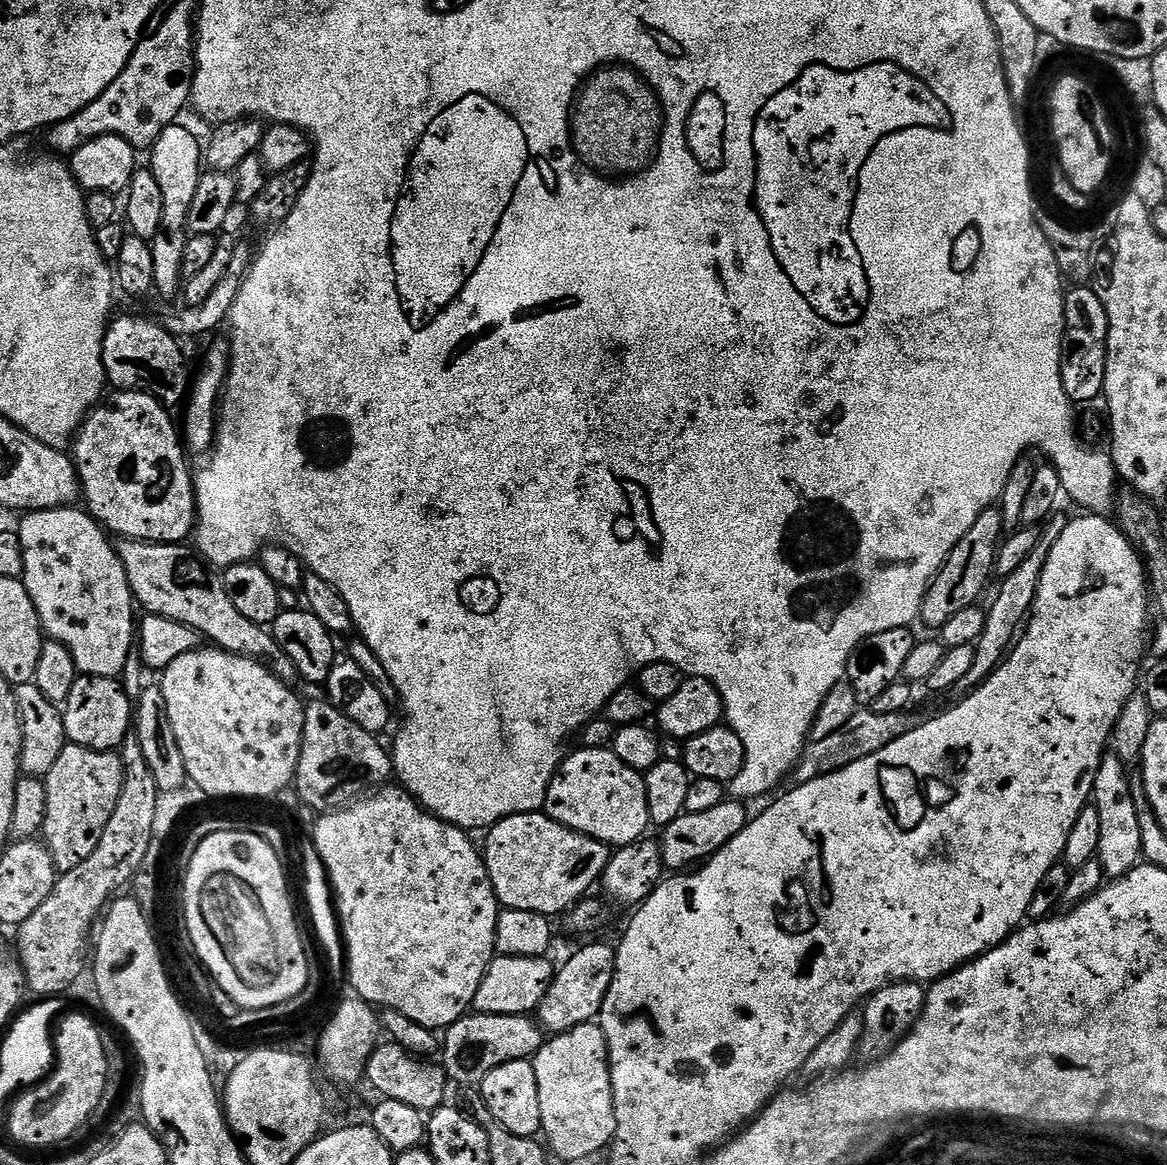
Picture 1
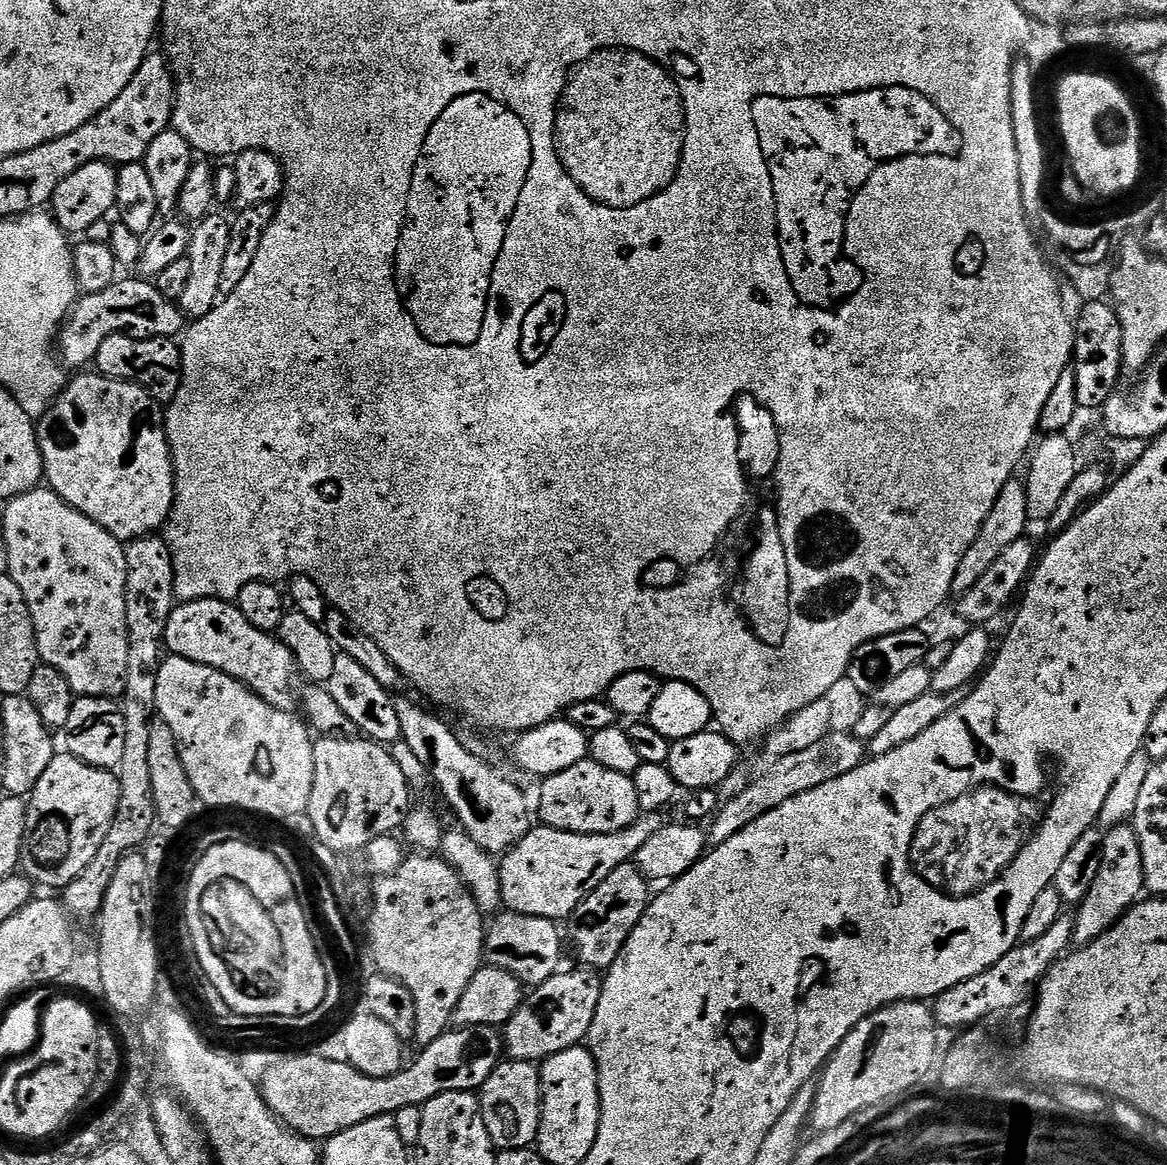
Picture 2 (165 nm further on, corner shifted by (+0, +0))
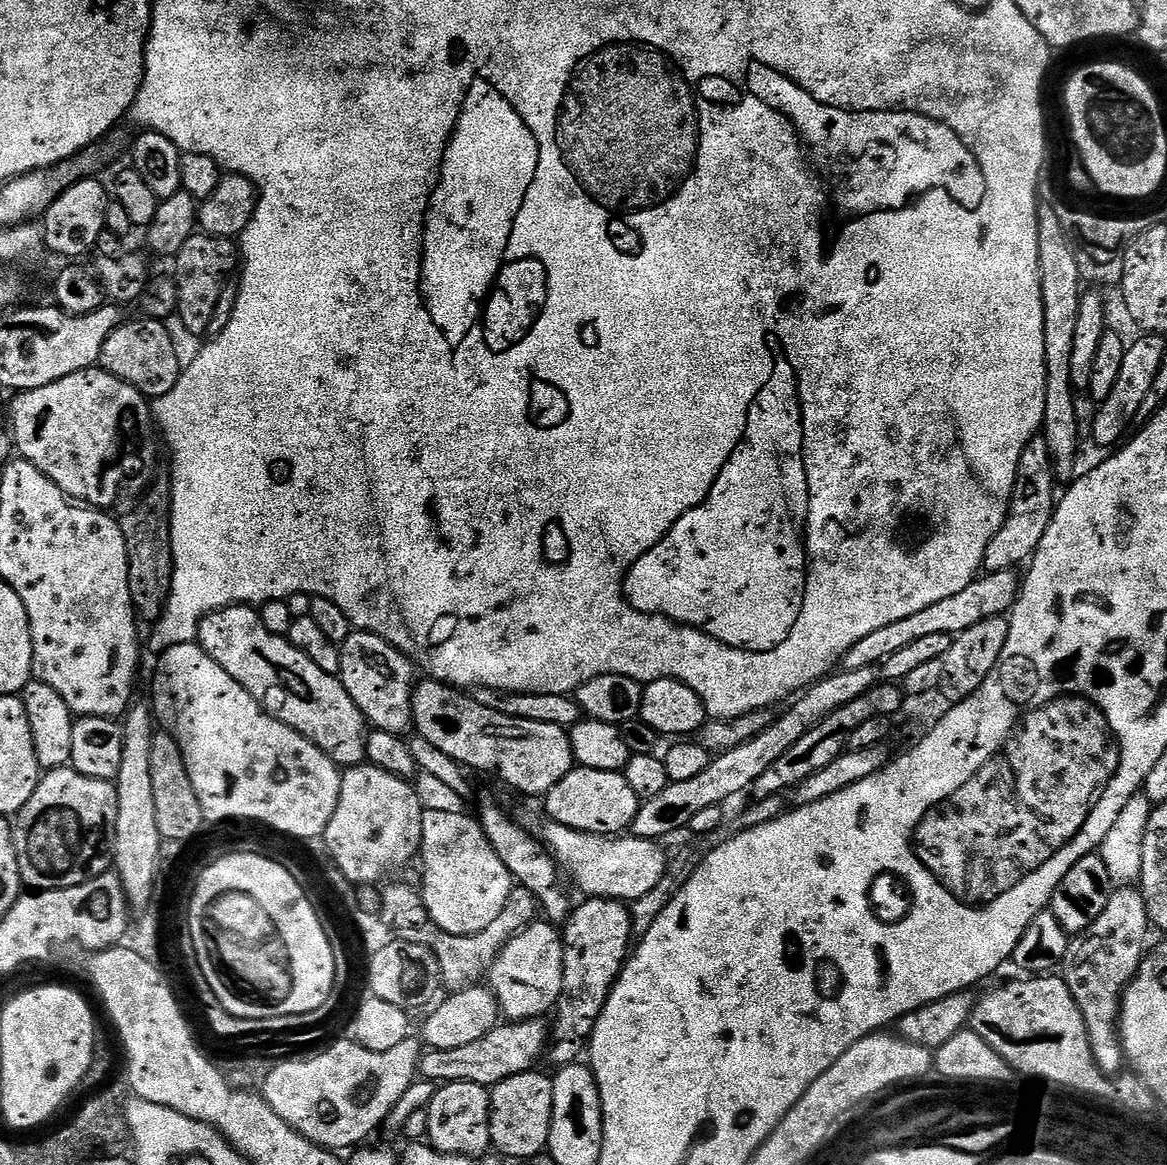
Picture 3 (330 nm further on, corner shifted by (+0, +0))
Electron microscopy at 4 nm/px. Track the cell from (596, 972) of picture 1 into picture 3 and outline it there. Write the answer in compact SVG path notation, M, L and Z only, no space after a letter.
M543 1019L501 1022L494 1030L490 1030L490 1034L478 1038L478 1042L470 1042L470 1046L458 1046L458 1050L434 1048L425 1051L420 1058L419 1079L440 1084L474 1082L491 1089L492 1085L514 1074L531 1072L545 1055L546 1045L550 1040L544 1023Z

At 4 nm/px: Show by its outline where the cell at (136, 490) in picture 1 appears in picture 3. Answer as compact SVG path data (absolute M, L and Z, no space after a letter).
M103 367L87 368L58 382L50 382L50 386L15 393L11 398L7 419L10 421L10 439L15 451L38 466L38 470L42 470L42 474L46 474L46 478L57 484L73 502L112 510L124 488L130 487L132 480L138 479L147 470L148 464L156 460L158 436L154 431L149 397L104 371Z

